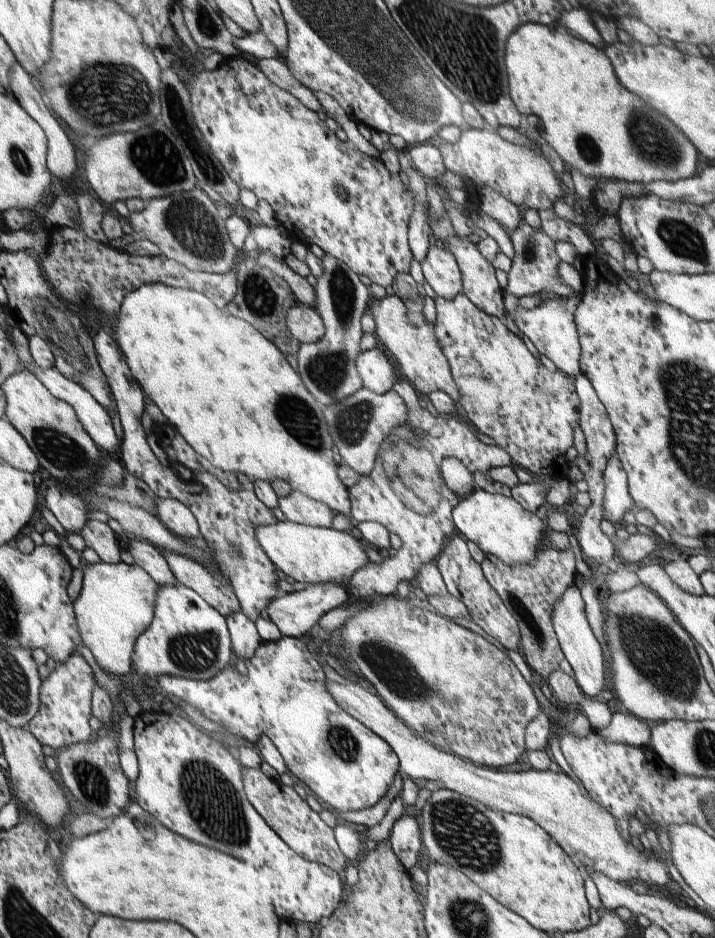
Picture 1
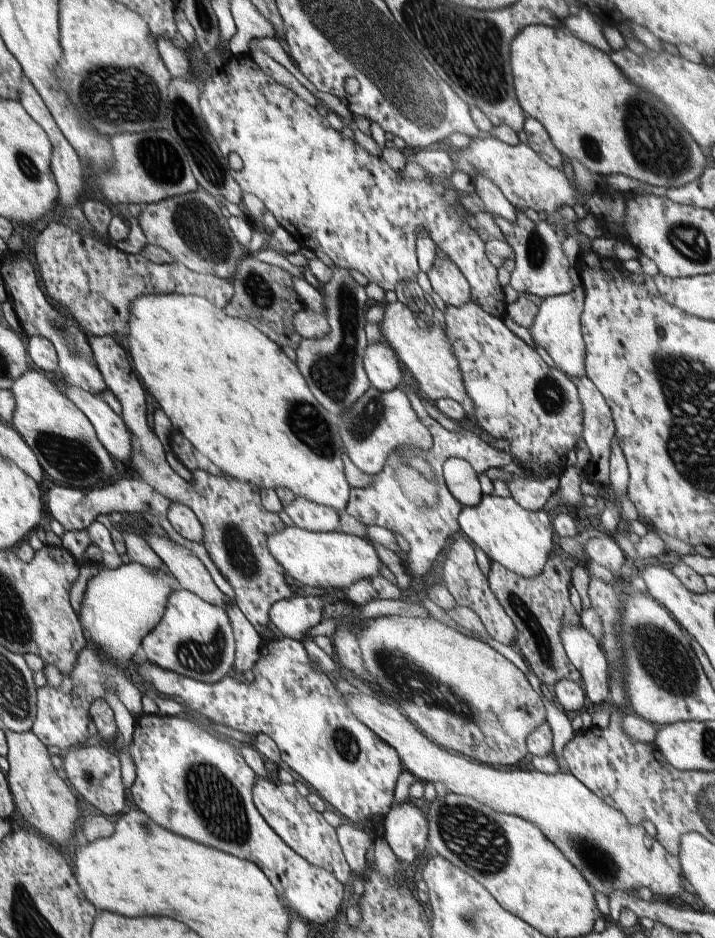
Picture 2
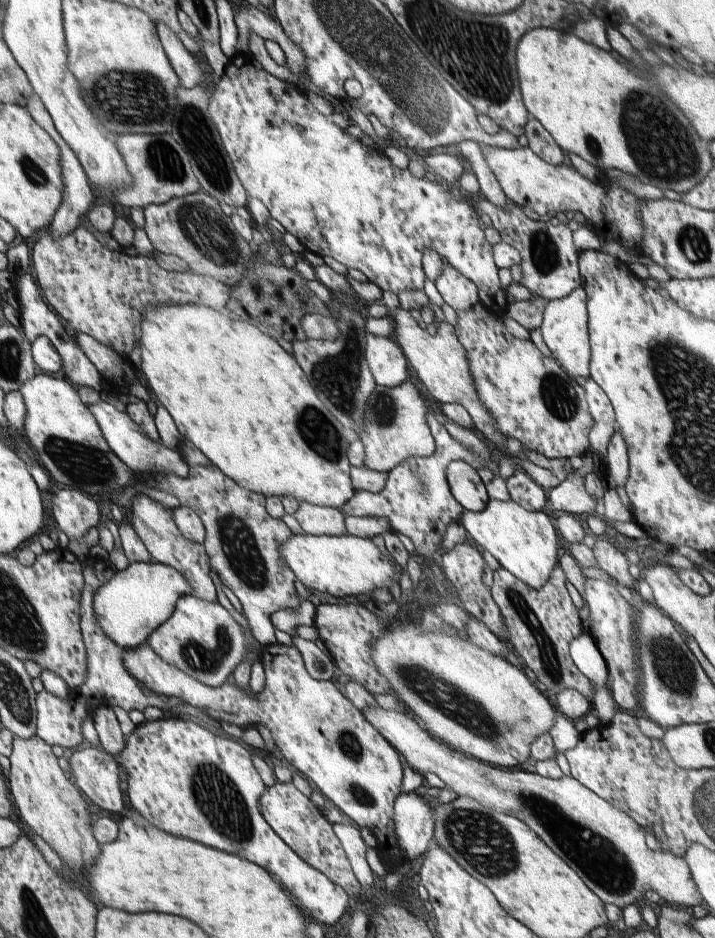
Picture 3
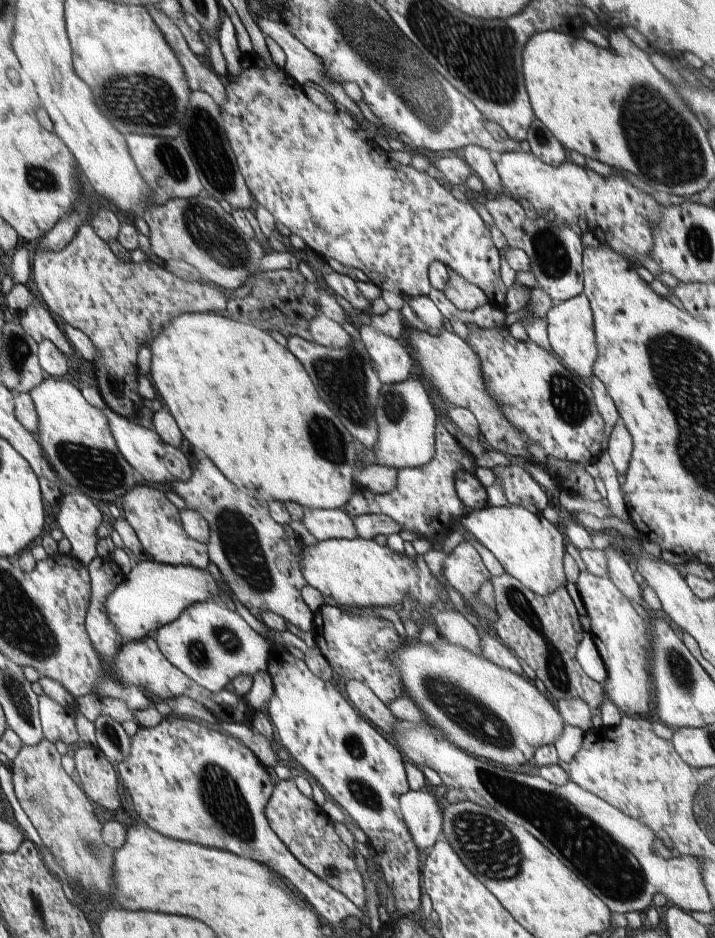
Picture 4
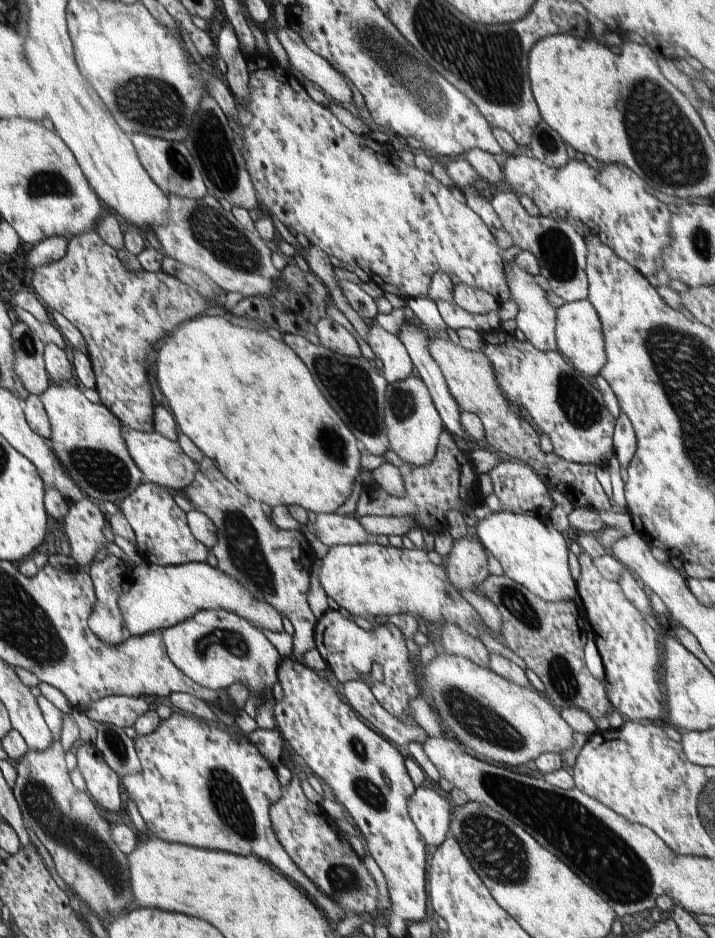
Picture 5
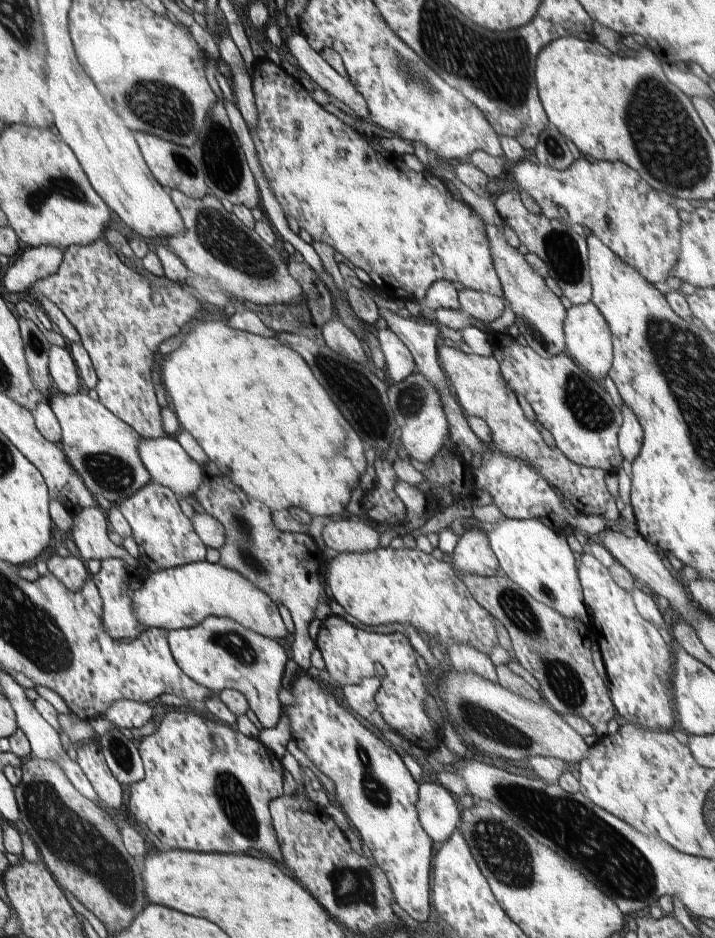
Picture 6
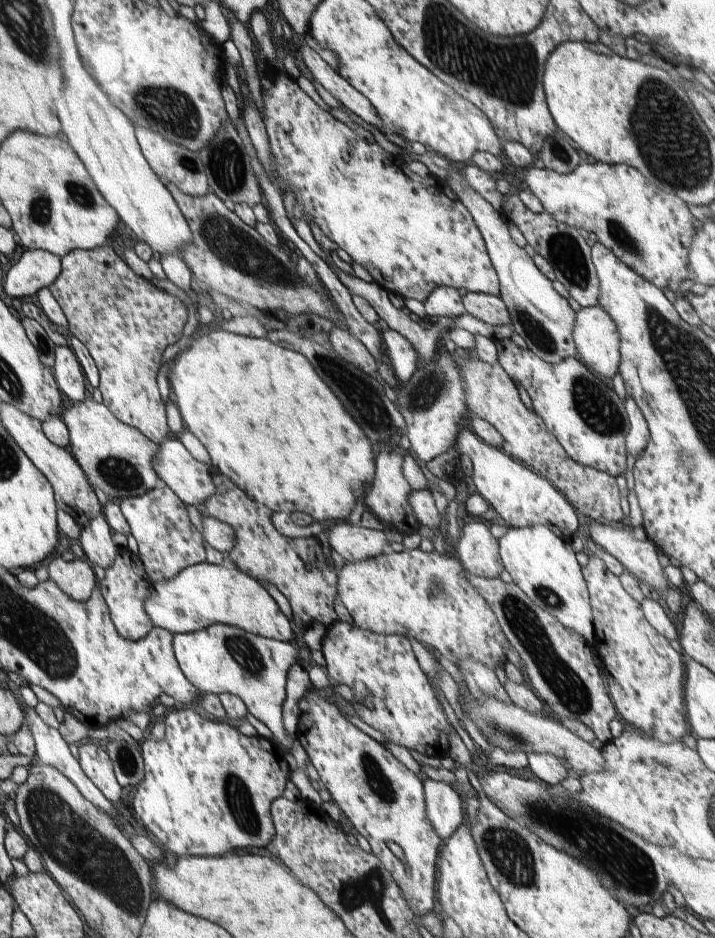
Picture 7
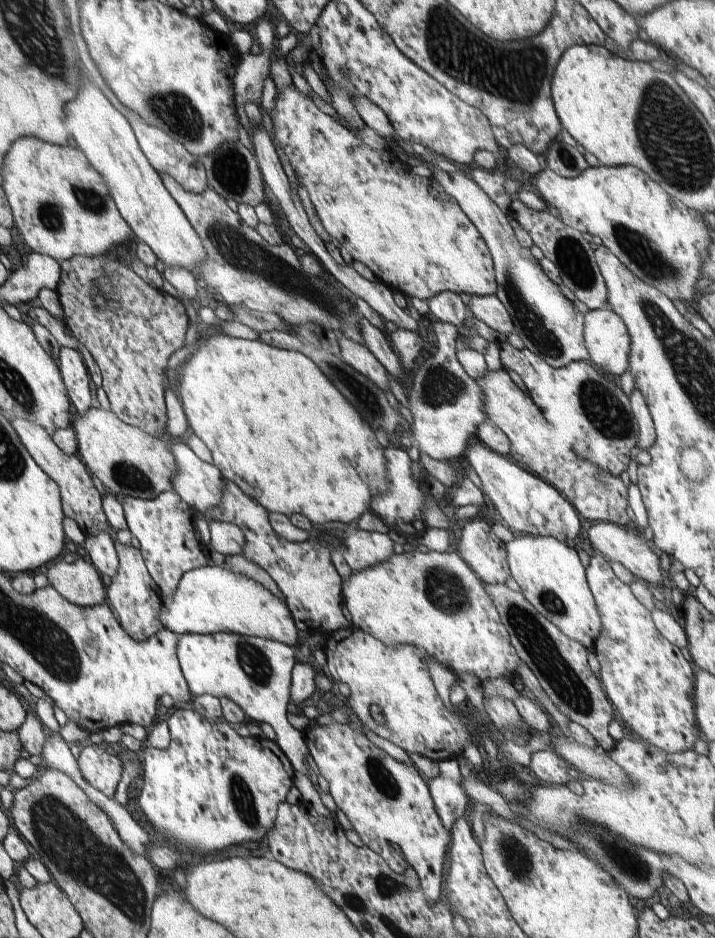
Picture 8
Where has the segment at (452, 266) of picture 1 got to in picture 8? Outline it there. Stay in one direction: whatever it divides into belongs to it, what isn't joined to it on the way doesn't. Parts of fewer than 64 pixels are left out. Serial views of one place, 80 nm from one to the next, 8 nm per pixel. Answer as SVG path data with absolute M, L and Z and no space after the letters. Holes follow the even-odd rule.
M495 295L472 296L467 309L471 316L481 320L496 332L509 336L515 333L510 314Z

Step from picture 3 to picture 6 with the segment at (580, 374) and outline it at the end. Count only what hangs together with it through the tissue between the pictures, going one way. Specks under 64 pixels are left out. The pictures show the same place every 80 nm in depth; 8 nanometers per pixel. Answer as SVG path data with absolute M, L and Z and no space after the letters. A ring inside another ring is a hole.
M588 302L588 304L573 305L566 310L564 340L566 342L565 352L578 368L598 382L608 377L608 372L612 368L612 360L614 360L612 334L610 334L610 326L606 324L604 316L594 304Z

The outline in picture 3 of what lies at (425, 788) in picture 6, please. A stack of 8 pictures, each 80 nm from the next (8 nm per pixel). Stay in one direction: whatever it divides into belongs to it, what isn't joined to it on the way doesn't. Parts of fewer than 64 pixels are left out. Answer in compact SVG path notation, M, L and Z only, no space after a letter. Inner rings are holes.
M416 792L400 793L394 801L395 833L408 860L426 852L434 842L433 802Z

